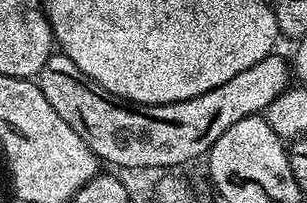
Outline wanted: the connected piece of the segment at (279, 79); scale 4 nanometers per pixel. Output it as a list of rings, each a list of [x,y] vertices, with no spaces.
[[[53,52],[42,64],[38,75],[38,85],[42,96],[50,103],[50,108],[82,136],[84,143],[96,153],[96,157],[101,163],[113,162],[116,166],[129,166],[132,170],[156,170],[161,168],[184,168],[187,162],[192,162],[195,158],[203,159],[207,155],[211,146],[216,143],[218,136],[226,132],[226,128],[231,128],[233,124],[238,124],[238,120],[246,120],[255,114],[263,115],[278,96],[282,96],[290,88],[288,82],[290,78],[290,62],[283,58],[279,52],[267,54],[258,64],[250,64],[250,68],[238,72],[238,76],[233,76],[231,80],[226,80],[226,84],[218,84],[218,88],[210,88],[210,92],[202,92],[202,96],[194,96],[190,100],[178,100],[170,104],[138,104],[130,102],[126,98],[119,98],[117,94],[106,92],[106,88],[99,86],[74,60],[70,60],[65,54]]]

